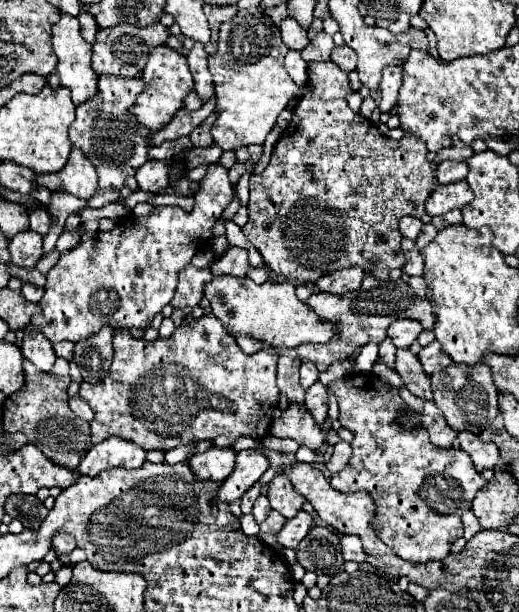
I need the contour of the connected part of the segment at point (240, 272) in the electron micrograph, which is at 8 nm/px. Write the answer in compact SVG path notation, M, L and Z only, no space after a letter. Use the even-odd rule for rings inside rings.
M228 247L224 255L214 259L210 263L210 271L214 275L236 275L236 277L246 277L250 269L248 263L248 251L240 247Z

